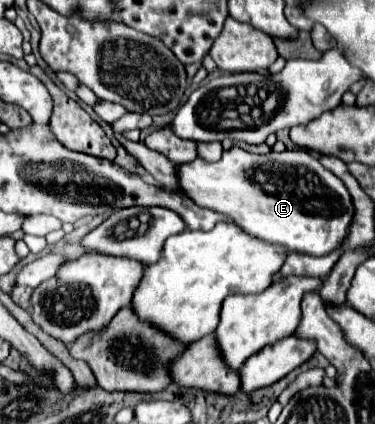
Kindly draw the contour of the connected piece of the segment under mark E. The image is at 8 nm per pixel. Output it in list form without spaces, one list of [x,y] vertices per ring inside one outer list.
[[[231,147],[223,151],[219,161],[205,161],[195,157],[189,163],[177,165],[177,187],[179,193],[189,197],[199,207],[223,213],[231,217],[245,233],[267,243],[283,245],[289,251],[301,251],[309,255],[325,255],[337,249],[349,231],[353,219],[353,203],[347,187],[331,171],[327,171],[317,157],[303,149],[287,149],[283,153],[249,153],[241,147]]]

